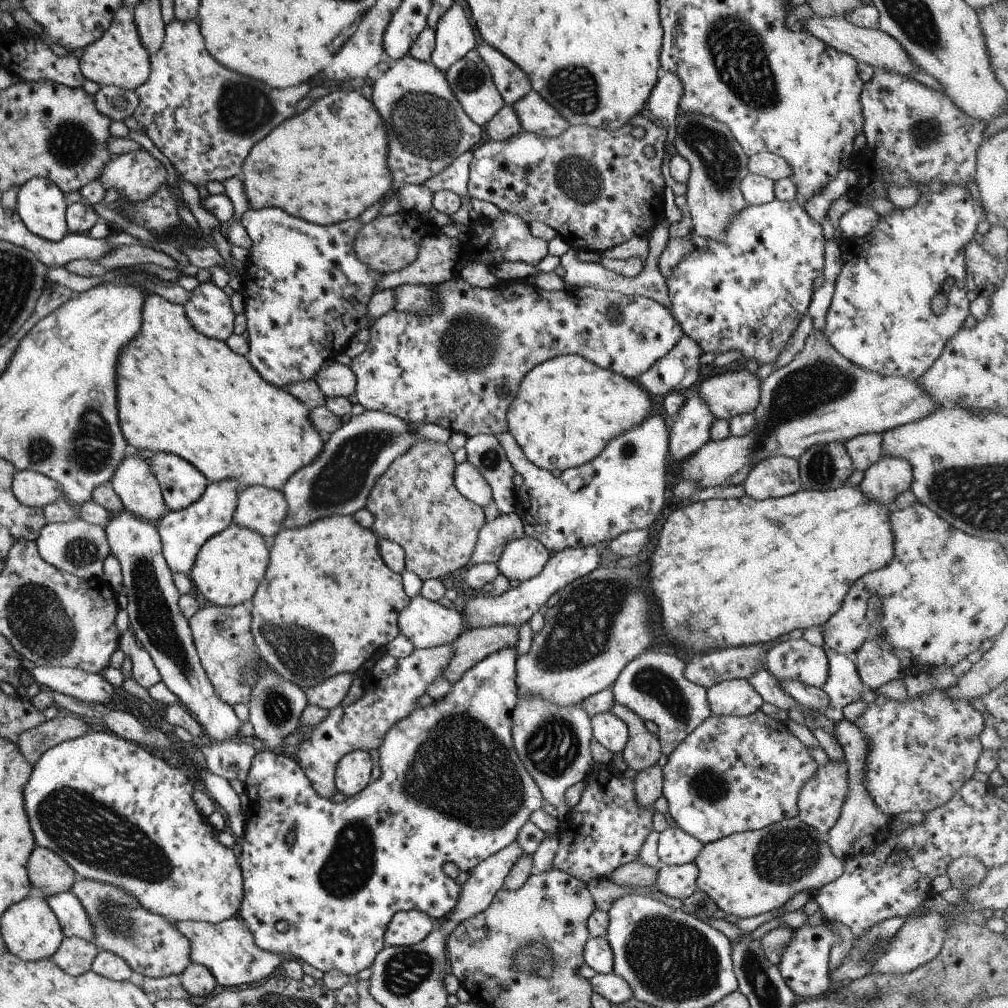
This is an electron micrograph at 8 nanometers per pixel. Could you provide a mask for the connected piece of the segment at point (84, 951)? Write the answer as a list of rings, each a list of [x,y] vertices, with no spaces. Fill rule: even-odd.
[[[63,937],[59,948],[49,960],[62,972],[71,977],[77,977],[90,971],[91,962],[97,955],[98,949],[93,942],[73,937]]]

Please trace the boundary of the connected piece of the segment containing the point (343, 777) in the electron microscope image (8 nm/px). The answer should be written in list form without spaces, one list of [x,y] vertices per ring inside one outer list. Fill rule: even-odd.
[[[353,750],[337,762],[334,771],[336,791],[347,797],[358,794],[368,786],[372,762],[368,752]]]

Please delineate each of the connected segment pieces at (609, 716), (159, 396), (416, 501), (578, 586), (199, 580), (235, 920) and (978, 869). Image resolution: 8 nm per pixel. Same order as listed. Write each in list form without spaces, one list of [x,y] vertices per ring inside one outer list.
[[[610,711],[591,716],[590,728],[592,739],[612,755],[621,753],[629,738],[629,730],[627,730],[625,722],[621,722]]]
[[[149,293],[145,296],[145,302],[141,306],[141,328],[137,332],[137,336],[133,340],[129,340],[119,356],[117,356],[117,370],[115,370],[115,386],[117,386],[117,419],[119,422],[119,429],[121,430],[123,439],[129,449],[149,450],[153,453],[170,453],[179,456],[182,460],[189,462],[195,470],[208,481],[221,482],[221,480],[235,480],[239,492],[249,486],[261,485],[271,490],[281,490],[283,484],[291,478],[291,476],[309,465],[317,458],[317,454],[321,452],[325,440],[317,433],[317,430],[311,426],[309,422],[309,409],[305,404],[297,401],[297,398],[288,394],[283,388],[277,388],[273,384],[268,384],[259,377],[259,374],[251,367],[251,364],[240,355],[234,354],[226,345],[224,341],[219,341],[213,338],[205,337],[199,332],[195,332],[183,312],[181,305],[171,304],[165,298],[161,298],[157,294]]]
[[[421,440],[409,446],[405,454],[395,458],[387,470],[375,480],[369,490],[364,509],[373,516],[370,530],[377,538],[395,542],[404,554],[404,571],[413,572],[422,582],[428,579],[439,579],[451,574],[459,568],[469,566],[477,534],[485,523],[481,507],[468,502],[457,490],[453,483],[453,449],[449,444],[439,444],[431,440]]]
[[[597,567],[591,573],[577,578],[559,591],[559,601],[542,616],[543,630],[533,634],[531,647],[525,654],[517,656],[514,668],[517,695],[521,698],[537,696],[557,706],[580,704],[589,696],[613,685],[621,670],[633,658],[641,656],[652,638],[649,634],[650,615],[647,596],[647,577],[639,576],[637,570],[625,568]]]
[[[230,523],[199,548],[188,579],[207,603],[219,607],[233,607],[253,597],[259,582],[263,580],[267,564],[268,551],[263,538],[257,532]]]
[[[238,916],[223,920],[217,924],[202,921],[177,921],[175,930],[189,940],[189,958],[191,963],[205,966],[211,972],[217,986],[233,988],[252,982],[265,980],[277,967],[282,966],[283,958],[257,948],[251,932]]]
[[[959,856],[946,869],[951,887],[965,891],[976,886],[985,877],[987,869],[973,856]]]

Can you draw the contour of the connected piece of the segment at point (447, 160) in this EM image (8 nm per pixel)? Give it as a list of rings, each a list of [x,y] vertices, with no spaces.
[[[409,55],[396,60],[380,78],[370,82],[371,100],[375,110],[387,130],[387,156],[385,162],[391,170],[391,191],[398,190],[403,184],[421,185],[445,166],[449,166],[459,154],[470,151],[484,141],[483,128],[473,124],[455,100],[444,74],[430,62],[415,60]]]

